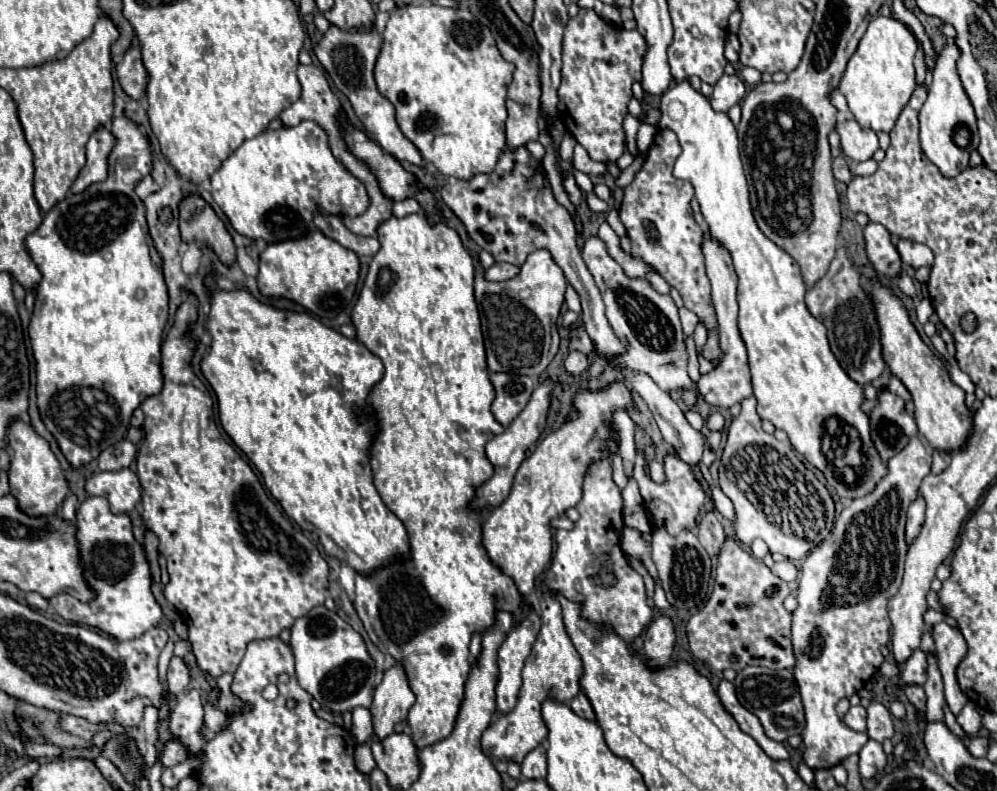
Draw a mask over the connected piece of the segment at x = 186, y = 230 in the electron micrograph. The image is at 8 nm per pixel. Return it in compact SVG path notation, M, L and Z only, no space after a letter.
M187 195L179 203L179 229L183 241L191 243L193 239L199 239L209 243L223 263L231 265L235 261L235 245L231 235L213 207L201 199L201 195Z

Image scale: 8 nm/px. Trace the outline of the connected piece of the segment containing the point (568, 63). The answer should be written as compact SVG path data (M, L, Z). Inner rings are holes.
M581 9L575 19L571 19L563 33L563 81L559 87L559 117L563 119L567 131L583 145L593 161L611 161L615 163L625 153L625 131L623 119L627 117L627 105L633 97L631 87L635 81L641 81L643 57L647 53L647 39L637 31L627 31L613 27L601 19L593 9Z

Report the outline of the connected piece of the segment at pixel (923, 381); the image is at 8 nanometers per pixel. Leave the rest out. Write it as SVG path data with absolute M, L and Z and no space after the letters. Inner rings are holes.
M871 283L871 299L881 329L883 359L889 365L891 373L903 381L913 397L915 421L921 437L935 451L953 453L971 435L971 413L967 413L969 407L965 405L965 391L949 379L945 363L921 341L897 295L893 295L887 287L879 283Z

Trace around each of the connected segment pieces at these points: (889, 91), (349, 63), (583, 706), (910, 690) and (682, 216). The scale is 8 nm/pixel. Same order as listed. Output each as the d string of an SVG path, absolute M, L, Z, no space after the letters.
M875 17L871 19L857 51L847 63L843 79L839 83L839 91L845 95L851 113L859 121L861 127L873 127L873 131L889 133L895 127L895 121L911 93L915 91L915 53L917 53L917 39L897 19L891 17Z
M335 25L321 37L319 45L315 47L315 55L319 59L319 63L327 69L327 73L331 75L335 87L339 91L343 91L347 95L347 99L351 101L355 115L359 117L359 121L363 123L363 127L373 135L373 139L393 157L397 157L399 161L409 161L417 167L425 167L427 163L423 161L421 153L417 151L417 147L407 141L407 137L403 137L401 129L395 123L395 107L391 105L391 101L387 101L375 85L373 79L373 67L375 67L375 59L379 55L381 49L381 35L377 33L377 29L369 29L369 31L357 31L357 33L345 33L341 29L337 29Z
M579 693L579 695L569 703L569 707L571 707L579 717L583 717L583 719L589 719L589 721L593 721L593 719L595 719L593 707L591 707L589 699L587 699L583 693Z
M905 685L905 695L919 709L921 717L925 717L925 693L923 693L923 687L921 685Z
M659 129L653 139L653 145L649 147L641 171L635 175L633 183L625 187L625 197L619 215L633 245L631 253L653 265L659 271L659 275L679 291L679 295L685 301L685 307L697 313L705 321L709 329L709 339L705 343L703 355L711 361L721 357L717 345L717 321L711 303L711 285L705 275L705 261L701 253L703 231L695 223L689 205L695 191L691 189L689 181L681 181L673 177L673 165L679 153L681 153L681 145L675 133L671 129Z

